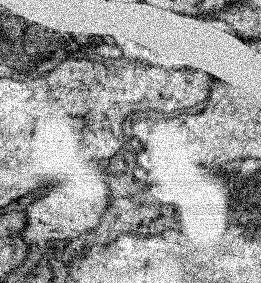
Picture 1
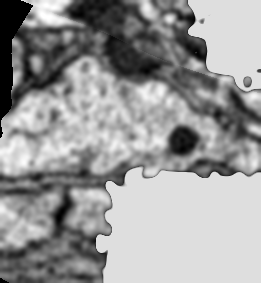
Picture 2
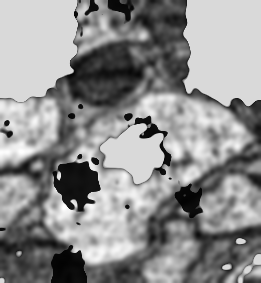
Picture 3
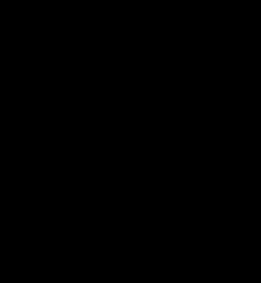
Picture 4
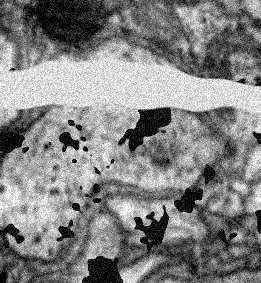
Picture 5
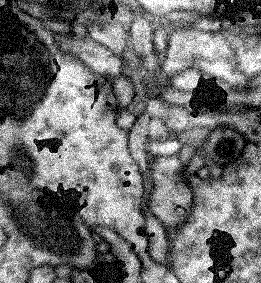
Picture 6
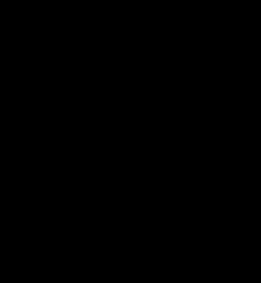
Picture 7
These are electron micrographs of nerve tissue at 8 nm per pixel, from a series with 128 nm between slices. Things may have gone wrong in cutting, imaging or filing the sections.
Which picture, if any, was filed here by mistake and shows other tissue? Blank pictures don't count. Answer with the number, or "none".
6

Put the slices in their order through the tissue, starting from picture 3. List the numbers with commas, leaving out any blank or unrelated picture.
3, 5, 2, 1

